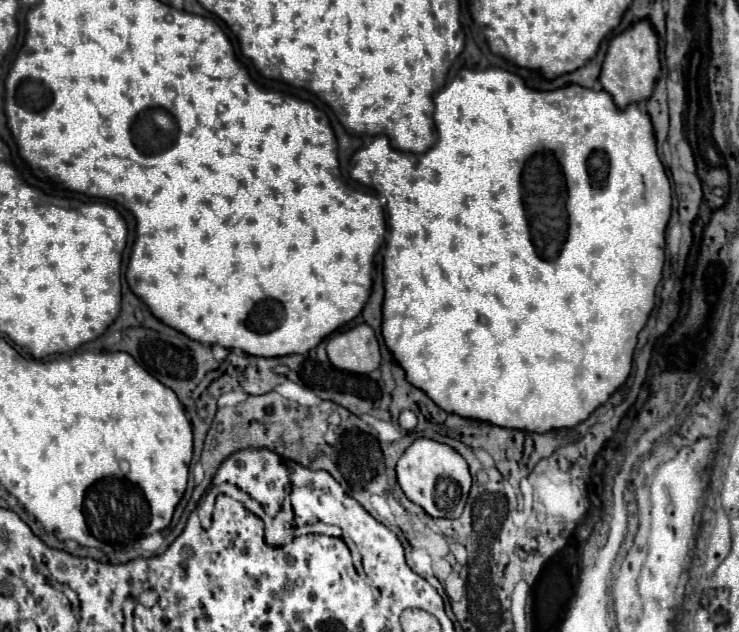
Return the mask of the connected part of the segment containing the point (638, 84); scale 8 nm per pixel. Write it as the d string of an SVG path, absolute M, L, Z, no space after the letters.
M640 20L610 42L602 64L600 84L602 84L602 90L612 96L616 108L624 110L628 104L644 102L652 96L658 72L660 72L658 36L646 20Z

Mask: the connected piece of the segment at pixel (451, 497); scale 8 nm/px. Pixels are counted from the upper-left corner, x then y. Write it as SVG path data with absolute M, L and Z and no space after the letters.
M418 438L396 464L396 478L406 498L418 504L432 518L458 518L464 510L472 478L468 464L450 446L428 438Z

